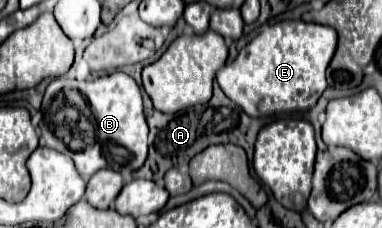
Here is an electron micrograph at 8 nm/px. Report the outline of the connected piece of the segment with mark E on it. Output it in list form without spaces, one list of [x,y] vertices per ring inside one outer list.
[[[281,20],[275,24],[265,24],[262,30],[245,46],[241,48],[239,56],[225,64],[217,72],[217,82],[227,98],[231,98],[235,104],[239,104],[249,116],[263,118],[283,112],[303,112],[317,104],[319,96],[327,88],[325,82],[325,70],[335,54],[337,48],[337,32],[331,26],[321,24],[309,24],[303,20]]]

